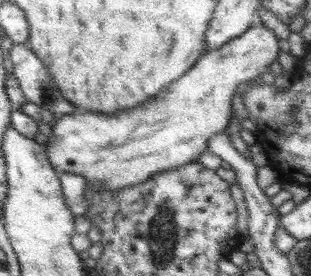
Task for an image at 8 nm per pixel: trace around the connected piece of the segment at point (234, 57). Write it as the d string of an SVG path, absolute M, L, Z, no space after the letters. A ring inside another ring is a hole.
M256 21L237 38L204 52L181 78L170 82L151 102L119 112L117 116L95 112L87 112L85 116L75 113L58 116L56 124L52 126L51 136L43 145L51 166L59 174L80 174L86 180L86 189L96 188L100 184L104 190L119 190L141 184L158 172L173 170L198 160L208 150L208 140L213 135L224 133L231 124L231 119L234 118L231 102L237 90L241 89L239 86L255 80L257 76L263 76L269 66L278 60L278 40L278 36L270 28Z

